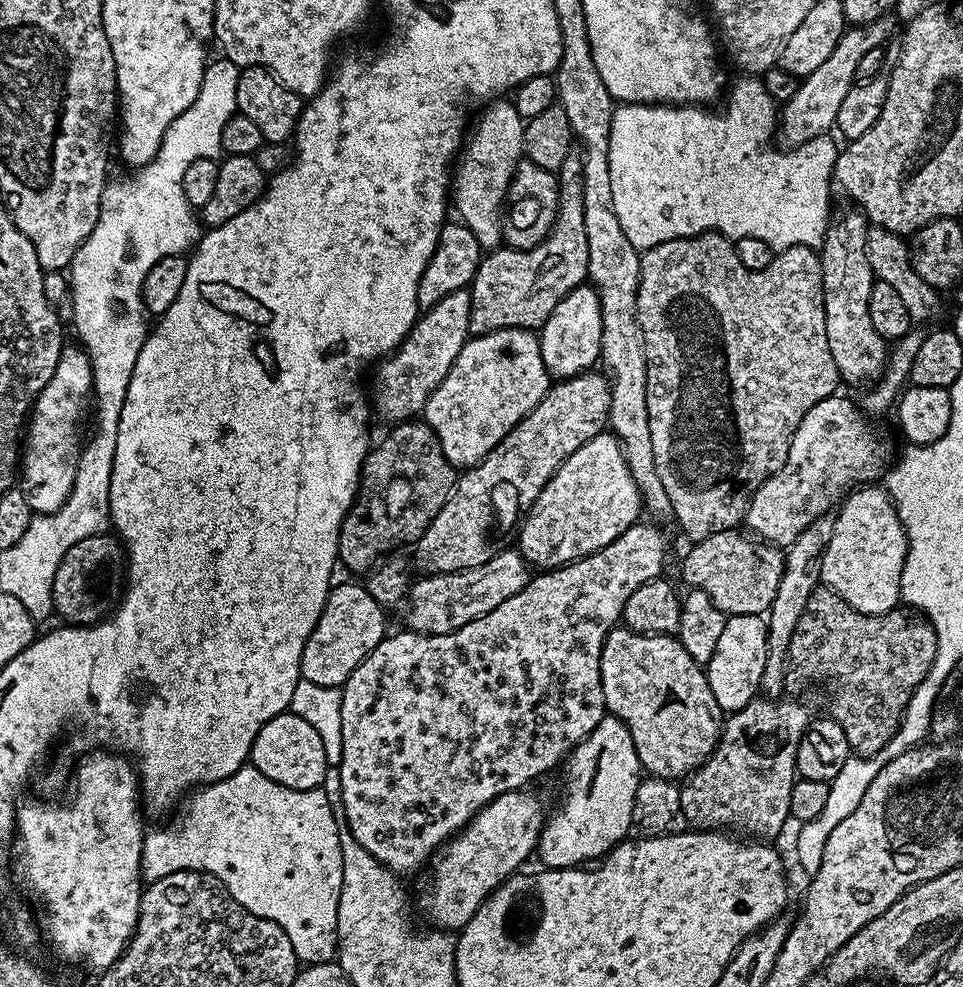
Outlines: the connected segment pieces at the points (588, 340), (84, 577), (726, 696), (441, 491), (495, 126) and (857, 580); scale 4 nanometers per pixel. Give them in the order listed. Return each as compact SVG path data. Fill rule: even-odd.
M585 282L579 288L570 290L570 294L566 294L566 298L554 306L538 335L542 362L549 377L562 381L589 371L599 361L602 346L602 310L596 289L591 283Z
M115 535L82 538L82 542L70 546L66 558L58 562L58 574L54 574L52 587L55 615L72 626L98 624L113 611L125 580L126 548Z
M763 615L729 616L725 619L722 638L718 638L718 650L714 650L714 658L710 658L706 666L710 690L725 713L734 713L757 699L762 670L766 670L767 649L768 626Z
M400 422L380 445L373 447L364 459L360 470L360 487L356 490L356 501L346 514L338 538L338 560L352 572L367 573L381 563L395 548L403 544L415 545L426 534L430 522L442 510L458 484L457 469L442 454L442 448L434 430L423 422Z
M496 98L487 105L488 108L476 120L476 125L471 125L467 133L467 143L463 145L458 159L454 164L454 175L450 181L450 204L457 212L459 223L465 224L478 238L481 249L495 250L501 247L504 239L504 217L502 209L505 207L508 198L508 187L516 168L520 165L524 156L524 126L525 120L520 117L515 103L508 98Z
M860 486L848 493L839 505L833 522L833 534L822 558L821 581L834 589L854 610L871 616L893 611L901 603L902 566L908 553L908 535L887 491L880 486Z

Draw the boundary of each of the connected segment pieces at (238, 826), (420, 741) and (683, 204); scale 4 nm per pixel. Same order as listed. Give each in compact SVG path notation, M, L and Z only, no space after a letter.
M245 766L230 774L230 778L195 789L183 804L179 809L180 817L173 824L153 832L152 829L145 831L140 859L141 881L151 882L175 872L210 874L218 878L250 914L282 926L286 938L290 938L290 946L294 946L297 961L305 965L335 961L338 956L338 898L342 890L342 825L334 822L332 803L326 798L323 787L290 790L278 786L278 782L270 782L270 778L257 768Z
M637 522L627 528L610 546L598 550L581 560L564 564L560 568L541 571L533 575L528 585L514 598L506 598L502 606L494 606L490 614L470 622L453 632L428 636L424 632L403 630L385 635L374 650L356 667L354 674L342 686L342 754L340 755L340 777L342 778L342 802L346 814L346 831L356 839L358 846L366 850L385 868L403 874L416 872L420 867L431 861L436 855L436 849L446 840L451 840L457 832L462 831L477 812L507 792L523 789L531 780L539 778L543 772L548 772L556 763L563 761L578 747L591 732L602 722L606 715L604 695L602 694L602 678L600 677L600 659L604 639L612 633L612 629L621 623L624 607L630 594L638 590L646 582L657 579L664 568L664 559L668 556L668 540L664 537L663 527L655 523Z
M744 74L736 85L729 87L726 99L723 101L724 109L721 112L708 112L704 106L665 106L662 104L620 104L612 114L612 129L610 130L610 182L614 190L614 210L618 214L618 222L622 230L626 230L626 238L637 250L653 248L662 242L670 242L674 238L691 238L703 232L719 232L721 236L728 237L735 242L742 238L762 238L766 246L772 248L773 253L784 252L794 246L806 246L819 249L824 241L824 235L830 223L828 216L828 191L833 191L832 171L836 165L838 144L831 140L831 135L815 136L804 144L789 147L788 152L780 152L777 156L763 156L760 148L768 144L768 139L774 136L778 128L778 104L767 93L763 79L752 74Z

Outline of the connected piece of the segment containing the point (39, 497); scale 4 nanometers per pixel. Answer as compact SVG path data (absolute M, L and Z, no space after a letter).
M65 346L60 352L58 366L38 394L26 421L26 435L22 440L22 467L18 472L18 486L26 494L33 513L57 512L70 498L74 486L76 467L80 461L82 439L80 423L84 420L84 407L89 407L93 395L92 363L83 347Z

